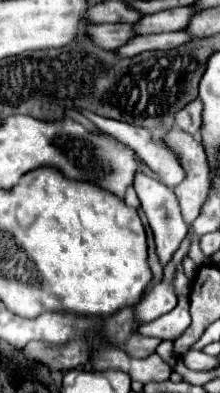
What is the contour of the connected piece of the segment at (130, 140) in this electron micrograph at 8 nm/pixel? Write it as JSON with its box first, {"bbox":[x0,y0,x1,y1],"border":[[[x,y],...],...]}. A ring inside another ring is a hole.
{"bbox":[82,110,184,188],"border":[[[84,110],[82,114],[90,118],[102,132],[114,136],[116,140],[132,148],[144,160],[144,164],[158,176],[158,180],[168,188],[176,188],[184,180],[184,170],[180,168],[176,156],[172,156],[172,152],[168,152],[168,148],[164,148],[162,142],[154,142],[150,138],[150,132],[144,132],[144,128],[136,128],[118,120],[108,120]]]}

